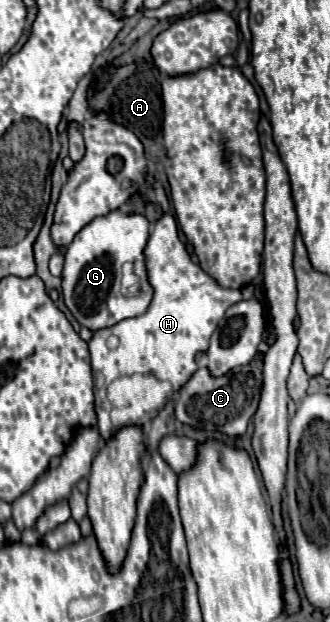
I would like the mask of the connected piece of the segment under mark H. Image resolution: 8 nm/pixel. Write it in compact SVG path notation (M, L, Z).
M164 213L152 227L148 245L144 249L144 257L146 257L146 271L148 271L148 281L154 289L154 297L146 309L146 313L138 315L138 317L130 317L124 319L112 327L106 329L98 329L94 331L92 339L90 339L90 355L92 355L92 373L94 373L94 395L96 395L96 415L98 415L98 429L102 439L110 439L118 427L110 421L110 403L106 399L106 387L124 375L134 375L134 373L150 373L160 381L168 381L172 385L174 391L178 391L190 377L192 373L198 369L196 367L196 353L206 353L208 343L210 343L210 335L214 333L218 321L224 317L226 309L234 303L238 303L242 299L242 293L238 289L226 289L220 287L208 273L202 271L200 265L196 265L184 243L178 237L178 225L172 213Z

